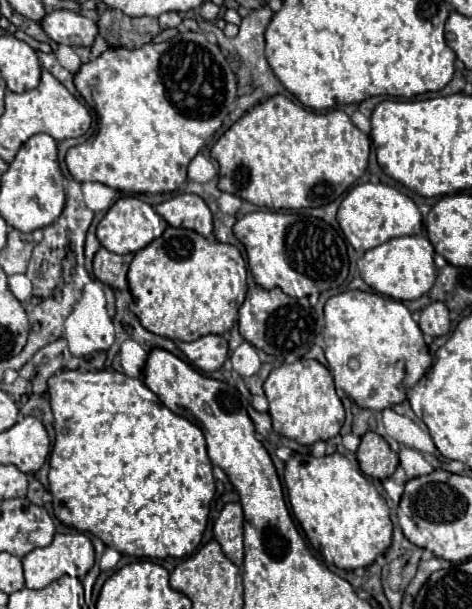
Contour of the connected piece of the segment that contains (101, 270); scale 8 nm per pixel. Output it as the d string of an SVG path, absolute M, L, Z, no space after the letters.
M101 247L93 259L93 275L101 283L105 283L113 289L125 289L127 287L127 269L129 269L131 259L133 259L131 253L117 255L117 253L111 253Z

